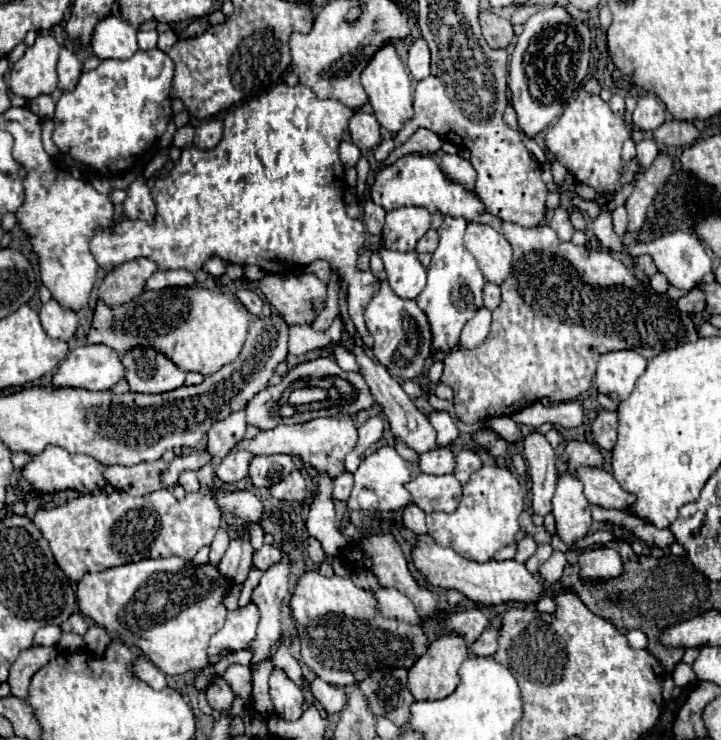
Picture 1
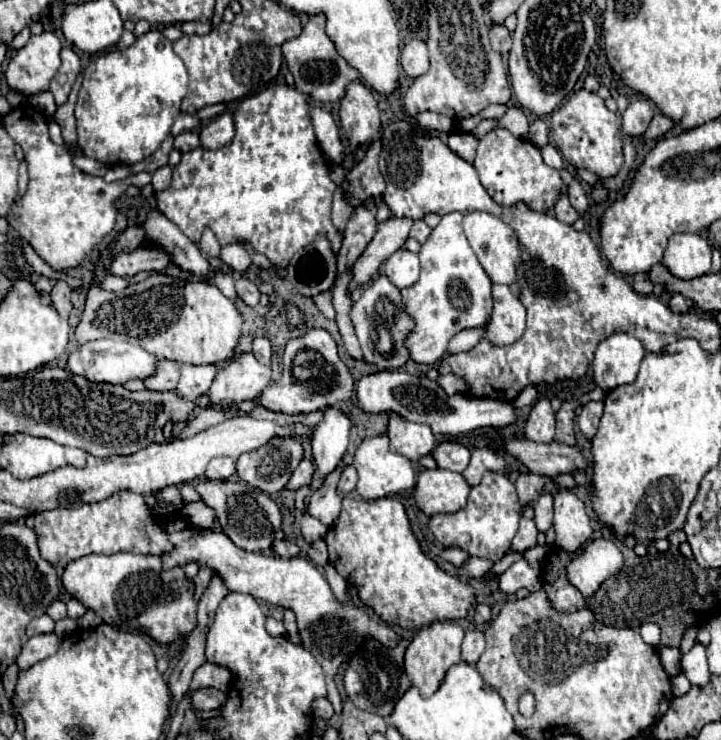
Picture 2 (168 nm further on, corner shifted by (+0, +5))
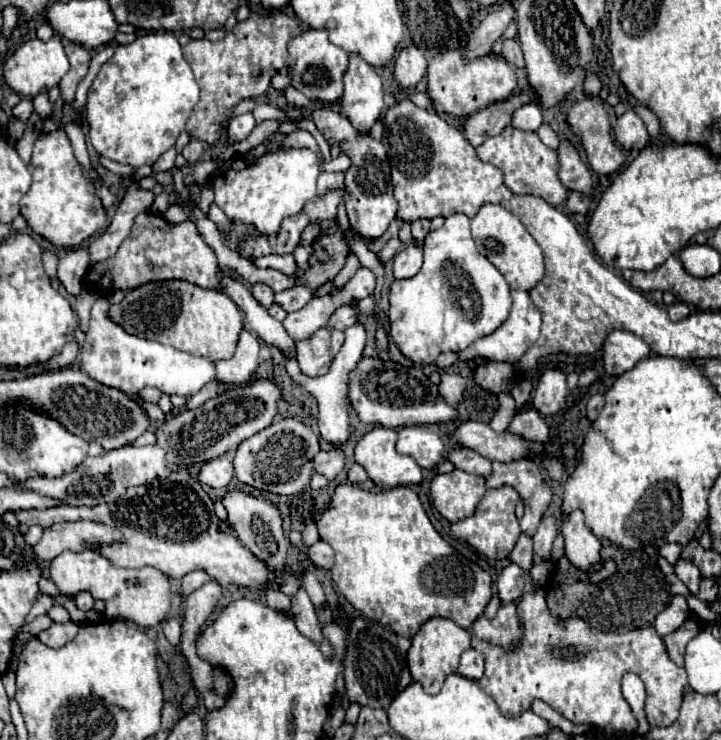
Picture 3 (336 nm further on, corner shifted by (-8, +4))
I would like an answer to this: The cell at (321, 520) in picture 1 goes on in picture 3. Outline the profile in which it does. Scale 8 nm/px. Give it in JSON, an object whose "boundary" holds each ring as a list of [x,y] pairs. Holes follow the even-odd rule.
{"boundary":[[[354,324],[350,328],[344,330],[346,334],[346,342],[342,346],[342,350],[338,352],[338,356],[334,358],[332,362],[332,368],[326,376],[322,378],[310,378],[310,376],[304,376],[300,370],[298,370],[298,362],[290,356],[284,356],[284,364],[286,364],[286,370],[290,374],[292,380],[296,380],[300,386],[304,386],[318,402],[318,428],[320,428],[320,436],[324,442],[332,444],[332,446],[342,446],[348,442],[350,434],[352,434],[352,422],[350,422],[350,414],[348,414],[348,408],[346,408],[346,398],[348,398],[348,376],[352,372],[352,368],[356,368],[356,364],[360,362],[362,358],[362,350],[364,350],[364,344],[366,344],[366,330],[362,324]]]}

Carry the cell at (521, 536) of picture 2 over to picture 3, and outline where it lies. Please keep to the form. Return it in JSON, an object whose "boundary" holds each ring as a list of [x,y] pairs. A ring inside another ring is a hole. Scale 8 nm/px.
{"boundary":[[[530,458],[508,464],[492,462],[492,476],[486,478],[486,486],[496,488],[504,484],[512,484],[518,490],[520,498],[524,500],[526,512],[520,518],[520,526],[524,534],[534,536],[540,518],[548,510],[548,504],[552,500],[552,492],[542,480],[538,466]]]}

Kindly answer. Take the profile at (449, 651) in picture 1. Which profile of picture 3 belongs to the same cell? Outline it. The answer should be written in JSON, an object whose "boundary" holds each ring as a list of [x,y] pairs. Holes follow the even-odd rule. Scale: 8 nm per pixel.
{"boundary":[[[432,618],[428,620],[418,634],[412,638],[412,646],[408,650],[408,668],[416,682],[422,684],[424,692],[438,694],[446,676],[454,674],[460,662],[460,654],[470,648],[470,632],[460,628],[456,622],[448,618]]]}

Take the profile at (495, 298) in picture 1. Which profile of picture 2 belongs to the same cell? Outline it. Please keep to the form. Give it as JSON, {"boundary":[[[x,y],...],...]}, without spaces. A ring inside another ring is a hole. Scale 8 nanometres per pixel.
{"boundary":[[[494,285],[492,295],[494,311],[482,337],[492,345],[512,345],[526,331],[526,307],[508,285]]]}

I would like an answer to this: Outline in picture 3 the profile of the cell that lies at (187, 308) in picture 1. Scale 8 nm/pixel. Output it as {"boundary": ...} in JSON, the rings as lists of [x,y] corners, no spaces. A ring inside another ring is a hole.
{"boundary":[[[184,280],[148,282],[130,290],[120,304],[108,310],[112,322],[120,324],[128,334],[174,346],[176,350],[204,356],[212,362],[226,360],[236,350],[244,328],[244,312],[220,290],[204,290]]]}

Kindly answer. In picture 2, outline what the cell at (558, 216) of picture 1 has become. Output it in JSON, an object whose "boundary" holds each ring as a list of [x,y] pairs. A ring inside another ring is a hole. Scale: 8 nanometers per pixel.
{"boundary":[[[562,195],[560,199],[558,199],[558,203],[554,205],[554,213],[556,213],[556,219],[560,219],[562,223],[568,223],[568,225],[572,225],[580,215],[576,213],[576,209],[570,205],[570,201],[568,201],[568,195]]]}

